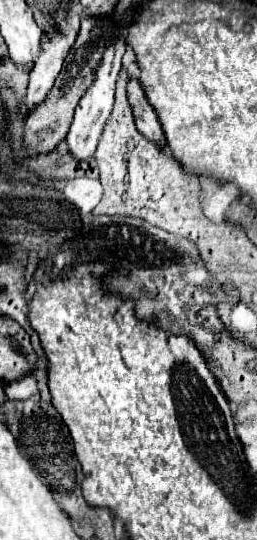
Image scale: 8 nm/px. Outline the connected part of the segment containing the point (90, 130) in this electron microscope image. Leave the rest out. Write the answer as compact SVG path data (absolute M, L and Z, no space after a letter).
M110 46L106 52L104 52L104 58L98 66L98 72L96 72L96 78L92 82L92 86L88 88L88 92L82 96L80 104L76 106L76 114L74 114L74 122L66 134L66 146L68 146L68 152L76 158L76 160L90 160L96 152L96 146L98 146L98 140L102 136L102 130L104 130L104 124L106 120L110 118L112 114L112 108L114 108L114 84L116 84L116 78L118 78L118 72L120 72L120 66L122 66L122 54L124 54L124 46Z

